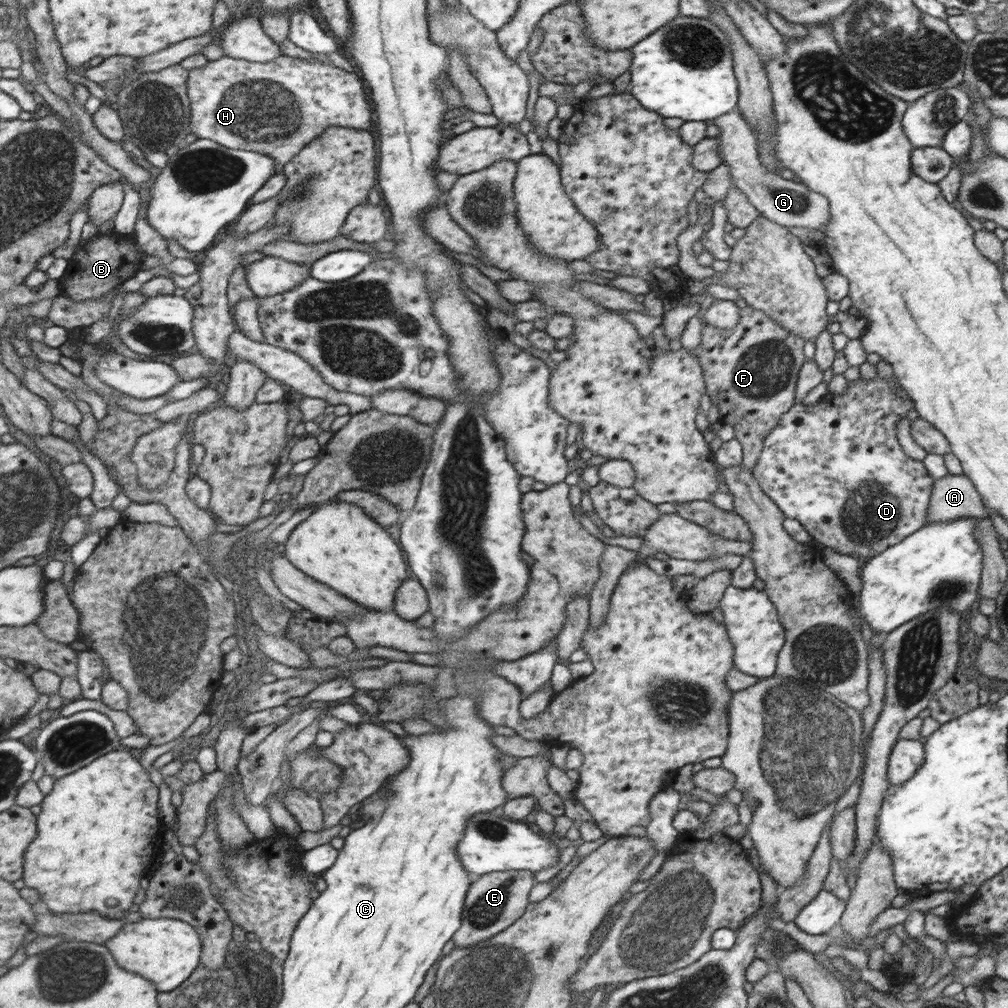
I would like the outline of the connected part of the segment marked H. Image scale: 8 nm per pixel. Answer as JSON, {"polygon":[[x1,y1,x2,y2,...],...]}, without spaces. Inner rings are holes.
{"polygon":[[282,54,273,62,251,62,240,58,233,58,229,55,219,60,209,61,203,68,195,68,190,72,188,78,188,96,191,102,190,131,198,139,210,139,227,148,234,150,255,151,275,160,275,175,283,172,285,166,298,157,301,150,306,149,311,143,317,140,315,134,325,134,330,126,341,128,353,128,353,130,367,130,371,126,371,108,365,98,365,90,361,80,353,72,341,70,331,63,324,64,318,60,306,60,291,55]]}

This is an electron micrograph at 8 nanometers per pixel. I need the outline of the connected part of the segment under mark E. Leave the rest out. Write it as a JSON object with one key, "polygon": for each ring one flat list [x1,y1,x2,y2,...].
{"polygon":[[507,870,477,876,475,882,467,889,461,911,461,926,453,934,454,948,468,947,476,942,485,941,509,928,527,906,527,894,533,886,530,870]]}

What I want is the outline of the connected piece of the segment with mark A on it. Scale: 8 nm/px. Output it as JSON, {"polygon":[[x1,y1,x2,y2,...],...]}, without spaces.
{"polygon":[[949,474,935,479,925,522,945,522,958,518,985,518,986,508,973,483,963,474]]}

